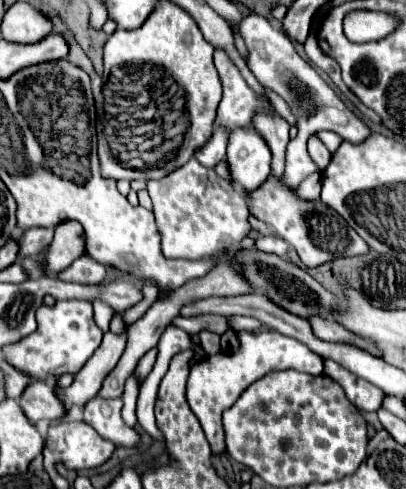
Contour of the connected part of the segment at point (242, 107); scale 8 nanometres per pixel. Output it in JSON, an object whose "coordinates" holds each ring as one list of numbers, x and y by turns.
{"coordinates":[[224,51,214,53,214,65,218,75,222,75,224,87,224,95,218,105,218,119,214,125,226,127,228,131,240,125,252,125,252,109,256,109,260,101,252,97,252,89,248,89,238,67,226,57]]}

